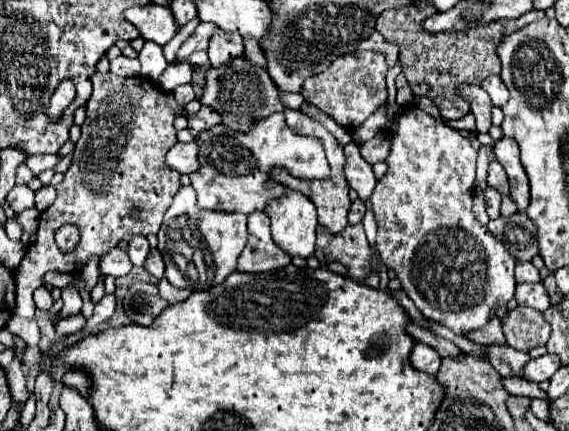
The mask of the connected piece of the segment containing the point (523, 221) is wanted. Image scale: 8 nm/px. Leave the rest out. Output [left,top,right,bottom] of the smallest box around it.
[487,213,537,261]

